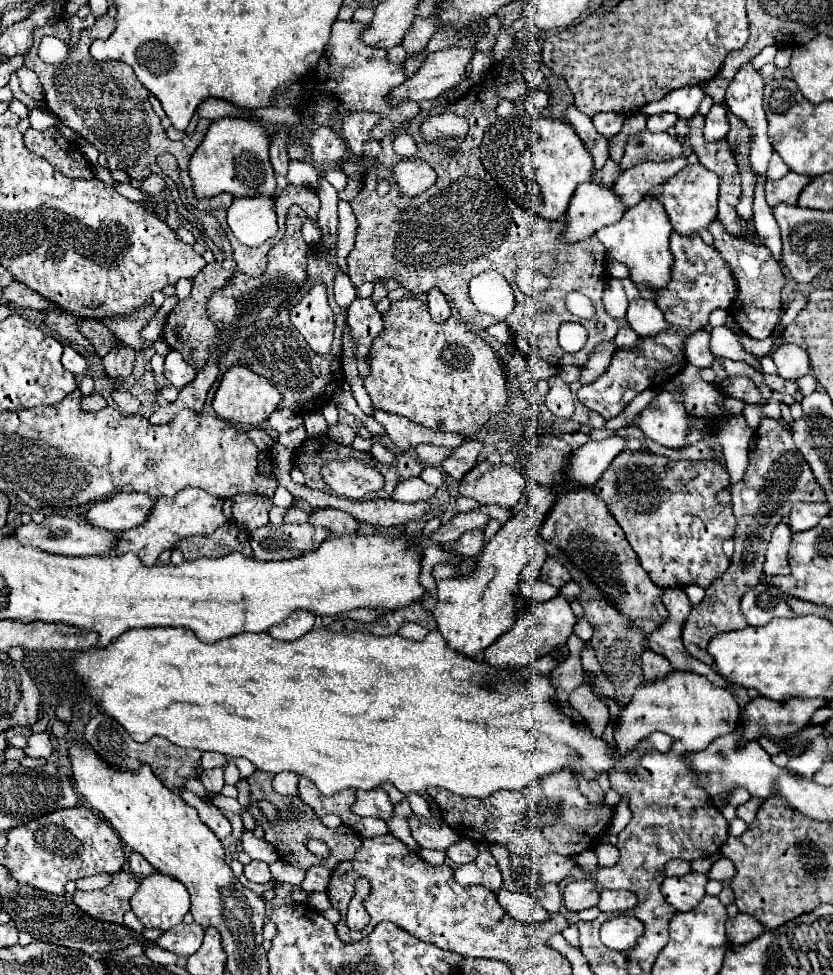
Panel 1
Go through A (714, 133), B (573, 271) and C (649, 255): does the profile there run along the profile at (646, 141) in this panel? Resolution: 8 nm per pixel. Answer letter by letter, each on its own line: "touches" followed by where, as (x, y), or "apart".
A: apart
B: apart
C: apart

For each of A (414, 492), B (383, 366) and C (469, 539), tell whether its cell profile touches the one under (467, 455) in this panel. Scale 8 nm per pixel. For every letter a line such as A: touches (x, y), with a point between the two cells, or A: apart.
A: apart
B: touches (469, 439)
C: apart

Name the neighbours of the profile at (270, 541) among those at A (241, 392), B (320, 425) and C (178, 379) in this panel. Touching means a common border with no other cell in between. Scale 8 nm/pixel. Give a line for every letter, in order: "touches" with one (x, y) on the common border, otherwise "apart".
A: apart
B: apart
C: apart

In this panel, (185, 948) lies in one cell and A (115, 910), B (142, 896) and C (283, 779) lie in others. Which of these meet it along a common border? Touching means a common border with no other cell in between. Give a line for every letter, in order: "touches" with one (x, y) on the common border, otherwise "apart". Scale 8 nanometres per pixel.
A: apart
B: touches (173, 927)
C: apart

